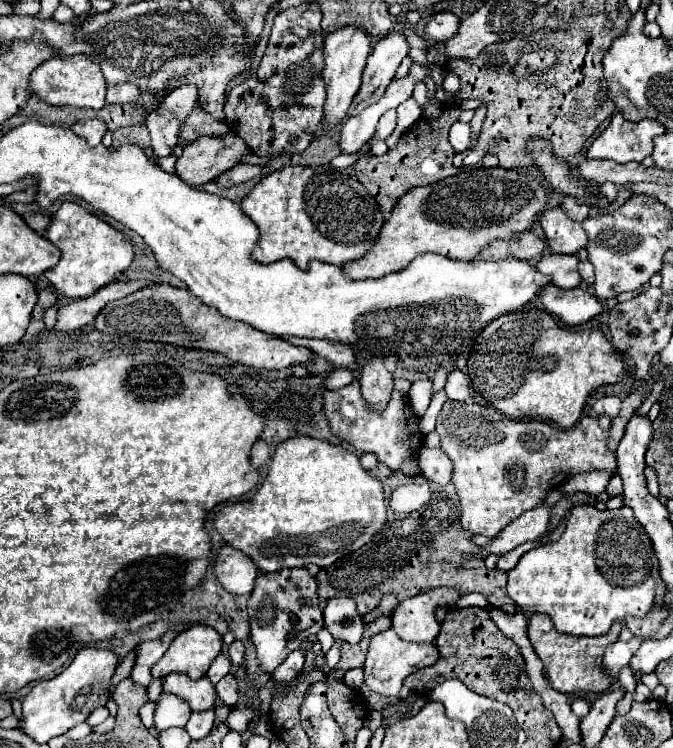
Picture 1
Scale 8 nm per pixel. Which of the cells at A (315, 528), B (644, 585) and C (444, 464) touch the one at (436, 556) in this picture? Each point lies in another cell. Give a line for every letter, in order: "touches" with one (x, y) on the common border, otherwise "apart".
A: touches (364, 545)
B: touches (508, 595)
C: touches (443, 484)

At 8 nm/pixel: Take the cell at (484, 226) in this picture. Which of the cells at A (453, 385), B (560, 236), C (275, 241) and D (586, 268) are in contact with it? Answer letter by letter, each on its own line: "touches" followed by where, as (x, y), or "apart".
A: apart
B: touches (541, 213)
C: touches (371, 248)
D: apart

